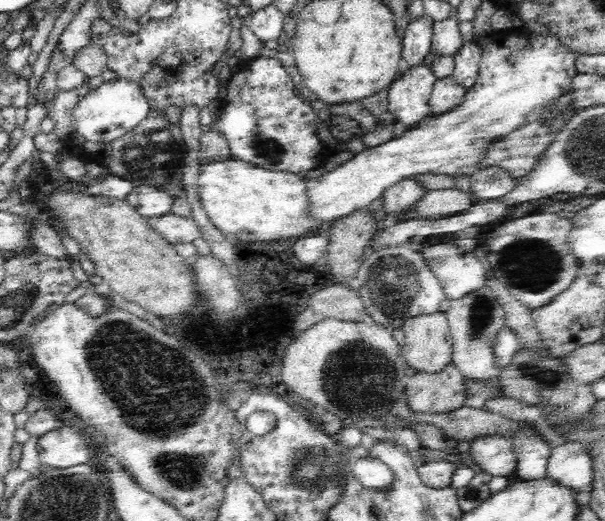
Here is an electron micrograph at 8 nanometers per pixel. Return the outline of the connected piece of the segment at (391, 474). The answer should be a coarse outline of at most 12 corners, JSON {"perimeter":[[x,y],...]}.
{"perimeter":[[370,455],[354,460],[353,475],[378,495],[394,491],[396,472]]}

